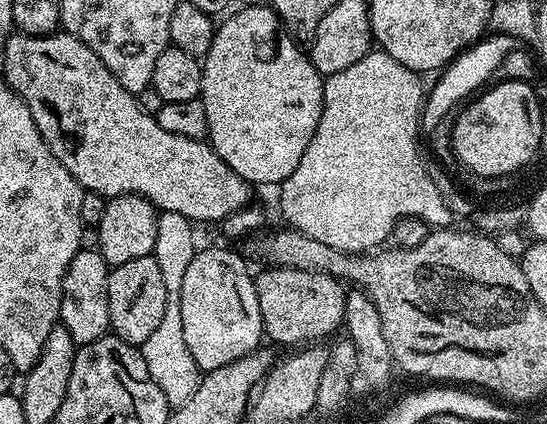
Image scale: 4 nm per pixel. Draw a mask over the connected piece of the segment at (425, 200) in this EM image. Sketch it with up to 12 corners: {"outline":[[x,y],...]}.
{"outline":[[369,51],[327,74],[291,228],[379,250],[454,216],[420,162],[425,86]]}

